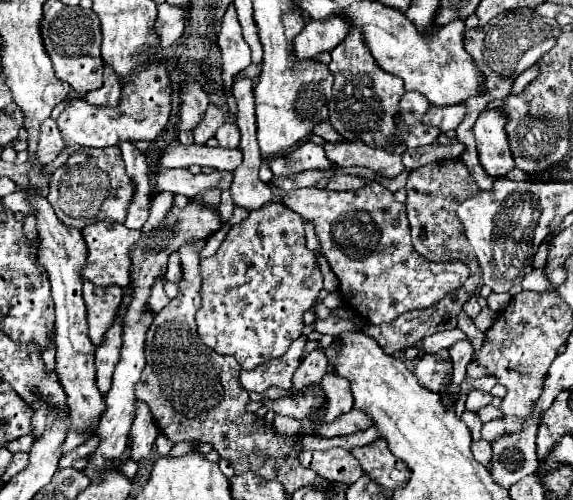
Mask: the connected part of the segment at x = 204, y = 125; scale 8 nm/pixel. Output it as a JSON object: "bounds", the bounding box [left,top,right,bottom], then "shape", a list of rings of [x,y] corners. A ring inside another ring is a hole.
{"bounds":[194,106,224,144],"shape":[[[208,106],[206,116],[194,130],[194,144],[206,144],[222,124],[224,124],[224,114],[216,106]]]}

